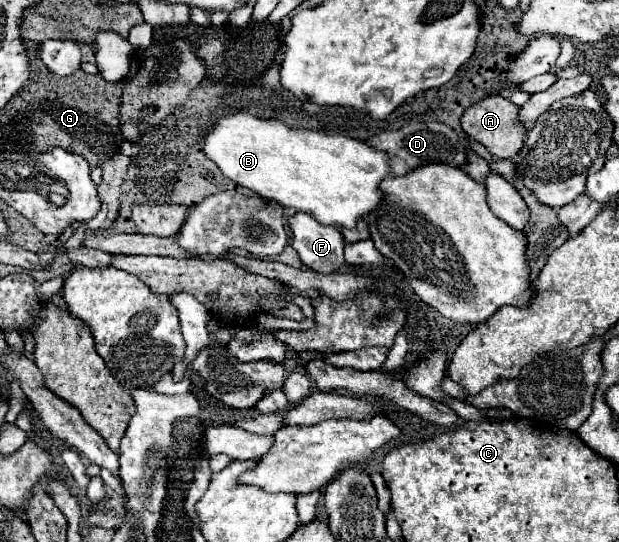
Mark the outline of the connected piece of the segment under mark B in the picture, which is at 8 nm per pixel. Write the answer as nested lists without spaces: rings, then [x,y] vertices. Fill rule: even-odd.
[[[249,113],[221,119],[205,137],[205,153],[227,179],[283,207],[309,213],[321,225],[347,229],[381,205],[379,183],[393,175],[389,155],[359,139],[291,129],[281,121],[265,121]]]

